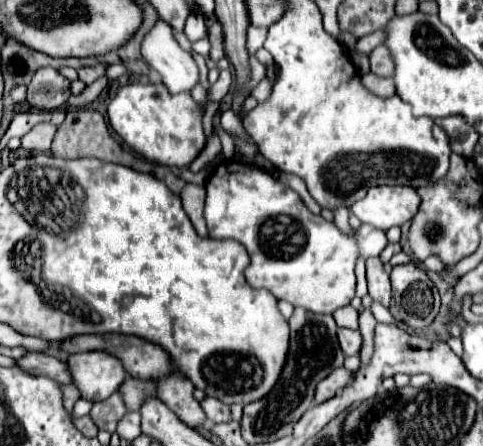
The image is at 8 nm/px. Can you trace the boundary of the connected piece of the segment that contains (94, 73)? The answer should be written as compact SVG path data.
M97 64L95 68L79 68L77 74L79 74L79 78L81 78L85 84L91 84L91 82L95 82L97 78L101 78L101 76L105 74L105 66L103 66L103 64Z

